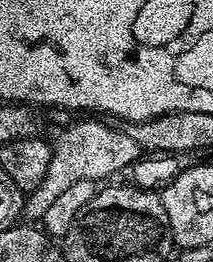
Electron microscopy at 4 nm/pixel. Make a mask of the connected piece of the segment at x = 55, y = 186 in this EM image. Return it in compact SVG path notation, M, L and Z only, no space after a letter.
M72 122L65 127L67 130L58 139L53 139L52 158L48 160L48 172L44 172L44 180L40 180L38 187L25 195L24 214L25 217L34 218L30 220L41 220L44 212L48 212L48 207L56 201L56 196L61 196L71 184L76 184L76 180L92 180L97 183L101 178L108 177L109 174L120 173L122 169L123 173L127 168L133 166L140 157L136 140L132 140L132 136L125 134L123 129L109 130L100 122Z

